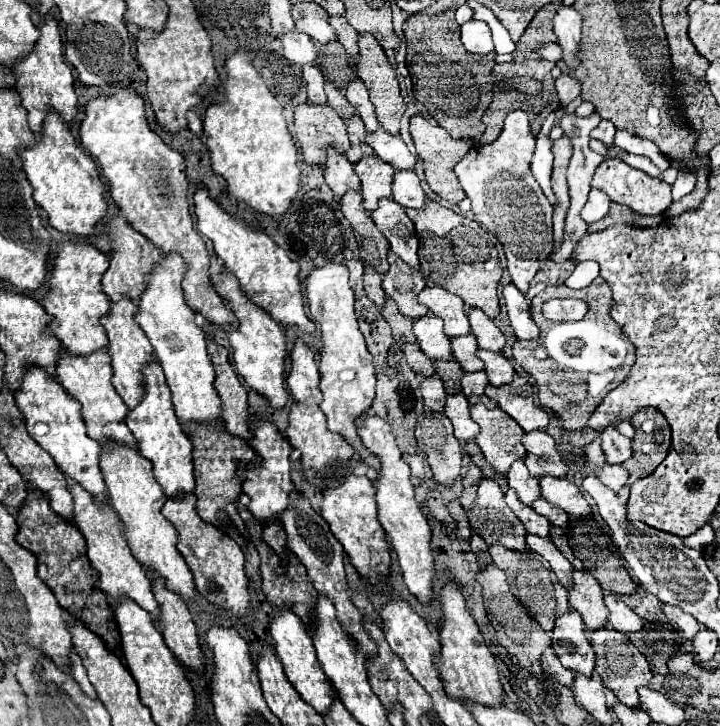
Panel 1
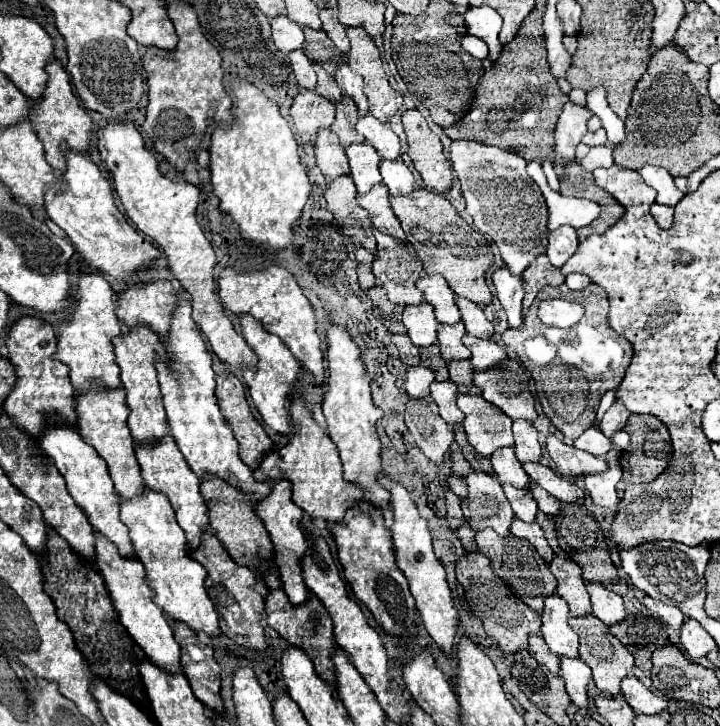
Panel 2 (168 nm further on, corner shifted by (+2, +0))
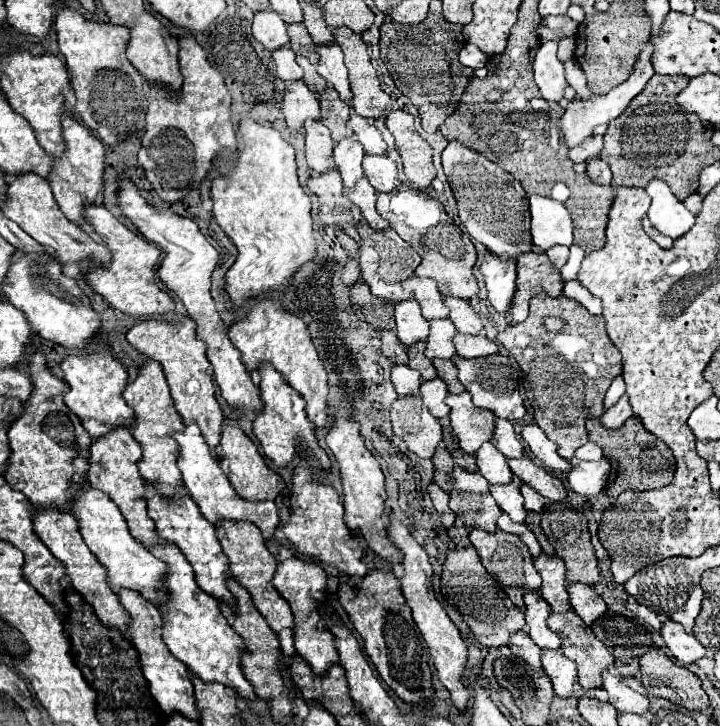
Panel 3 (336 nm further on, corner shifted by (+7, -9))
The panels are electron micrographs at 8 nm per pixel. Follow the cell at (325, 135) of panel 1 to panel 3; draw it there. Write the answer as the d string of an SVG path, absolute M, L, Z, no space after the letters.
M290 82L286 86L286 94L282 100L282 112L290 130L298 132L304 128L308 118L320 118L320 100L308 86L300 82Z

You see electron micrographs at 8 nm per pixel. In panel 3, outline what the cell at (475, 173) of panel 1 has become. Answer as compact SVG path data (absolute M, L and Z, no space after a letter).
M448 142L442 152L442 166L458 204L458 216L474 240L502 260L516 260L534 248L530 238L532 218L528 196L510 172L460 142Z

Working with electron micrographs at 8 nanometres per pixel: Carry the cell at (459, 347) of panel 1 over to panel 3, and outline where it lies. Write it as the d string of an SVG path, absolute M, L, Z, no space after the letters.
M438 320L438 322L430 322L430 336L426 340L426 356L430 360L434 358L444 358L450 360L456 356L452 338L458 330L452 326L452 322L446 320Z

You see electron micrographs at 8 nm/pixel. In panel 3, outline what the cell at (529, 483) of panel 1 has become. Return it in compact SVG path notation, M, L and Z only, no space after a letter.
M486 442L478 452L476 452L476 464L478 472L488 480L488 484L510 484L514 480L514 474L508 466L506 456L492 444Z

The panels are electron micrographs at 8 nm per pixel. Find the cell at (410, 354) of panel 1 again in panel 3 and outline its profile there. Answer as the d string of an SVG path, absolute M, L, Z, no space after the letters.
M382 332L382 354L392 362L392 364L408 364L408 354L404 344L398 342L394 332Z

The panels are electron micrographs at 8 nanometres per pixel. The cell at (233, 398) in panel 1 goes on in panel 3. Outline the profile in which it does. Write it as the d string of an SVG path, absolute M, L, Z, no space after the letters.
M230 414L228 418L224 418L222 436L220 436L220 444L216 446L216 454L220 456L222 470L230 478L236 492L242 494L242 498L248 498L248 500L274 500L278 494L288 494L286 482L280 478L280 474L276 474L274 470L268 468L268 464L266 464L264 456L258 452L256 444L240 428L240 420L236 418L236 414Z

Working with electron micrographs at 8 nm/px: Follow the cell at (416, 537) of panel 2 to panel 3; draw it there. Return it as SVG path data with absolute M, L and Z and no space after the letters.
M390 520L388 534L396 542L398 550L402 552L402 562L400 562L402 576L400 576L400 584L402 584L402 594L406 598L406 604L412 608L412 616L414 616L418 628L420 628L420 634L422 634L422 638L428 644L428 652L430 652L432 662L434 662L434 666L438 670L440 682L450 690L452 702L460 710L464 710L466 708L466 702L470 698L470 692L464 688L464 684L460 680L462 678L464 664L466 664L466 644L462 642L462 636L460 636L456 624L448 618L446 610L442 608L442 604L438 602L438 598L434 594L434 588L432 588L434 572L432 572L432 566L428 562L428 554L426 554L424 546L414 540L414 536L410 534L410 530L400 520Z

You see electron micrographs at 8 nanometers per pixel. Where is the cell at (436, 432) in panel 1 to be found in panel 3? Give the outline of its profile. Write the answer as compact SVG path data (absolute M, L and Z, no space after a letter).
M420 396L398 398L390 408L390 420L396 436L402 436L408 450L420 458L432 458L442 442L440 422L428 412Z

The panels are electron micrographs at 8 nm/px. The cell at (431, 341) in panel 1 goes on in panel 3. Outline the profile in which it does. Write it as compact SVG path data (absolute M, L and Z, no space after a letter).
M416 300L398 302L394 306L394 316L396 316L396 334L404 346L412 346L428 338L430 324L424 320L420 304Z

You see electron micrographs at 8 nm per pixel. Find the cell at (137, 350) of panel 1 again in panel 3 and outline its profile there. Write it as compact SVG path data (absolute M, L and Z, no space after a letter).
M144 360L138 366L138 376L128 380L128 386L122 392L126 404L134 410L134 426L132 436L142 446L142 458L138 462L138 470L146 480L158 484L164 496L172 496L184 482L180 470L176 466L176 442L172 438L172 430L180 430L182 416L174 408L174 400L170 396L170 388L162 366L154 360Z

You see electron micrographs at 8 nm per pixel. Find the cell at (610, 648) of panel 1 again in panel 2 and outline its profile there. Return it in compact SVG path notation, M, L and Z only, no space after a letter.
M591 613L585 617L569 617L569 625L579 635L579 657L591 667L597 689L605 695L619 695L621 679L627 677L635 667L633 655L609 633L609 627Z

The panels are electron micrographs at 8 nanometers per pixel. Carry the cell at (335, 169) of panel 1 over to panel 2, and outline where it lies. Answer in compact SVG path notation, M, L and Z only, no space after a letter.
M319 129L315 141L315 159L317 159L317 167L323 171L327 179L349 175L347 155L339 145L339 137L331 129Z

